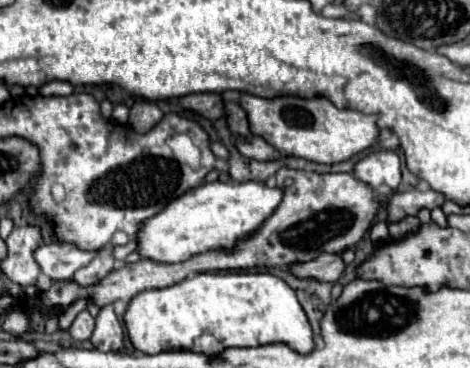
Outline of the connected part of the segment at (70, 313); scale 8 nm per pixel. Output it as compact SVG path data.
M80 299L68 307L63 314L59 316L59 329L68 330L76 315L80 313L80 311L85 310L88 304L88 300Z

